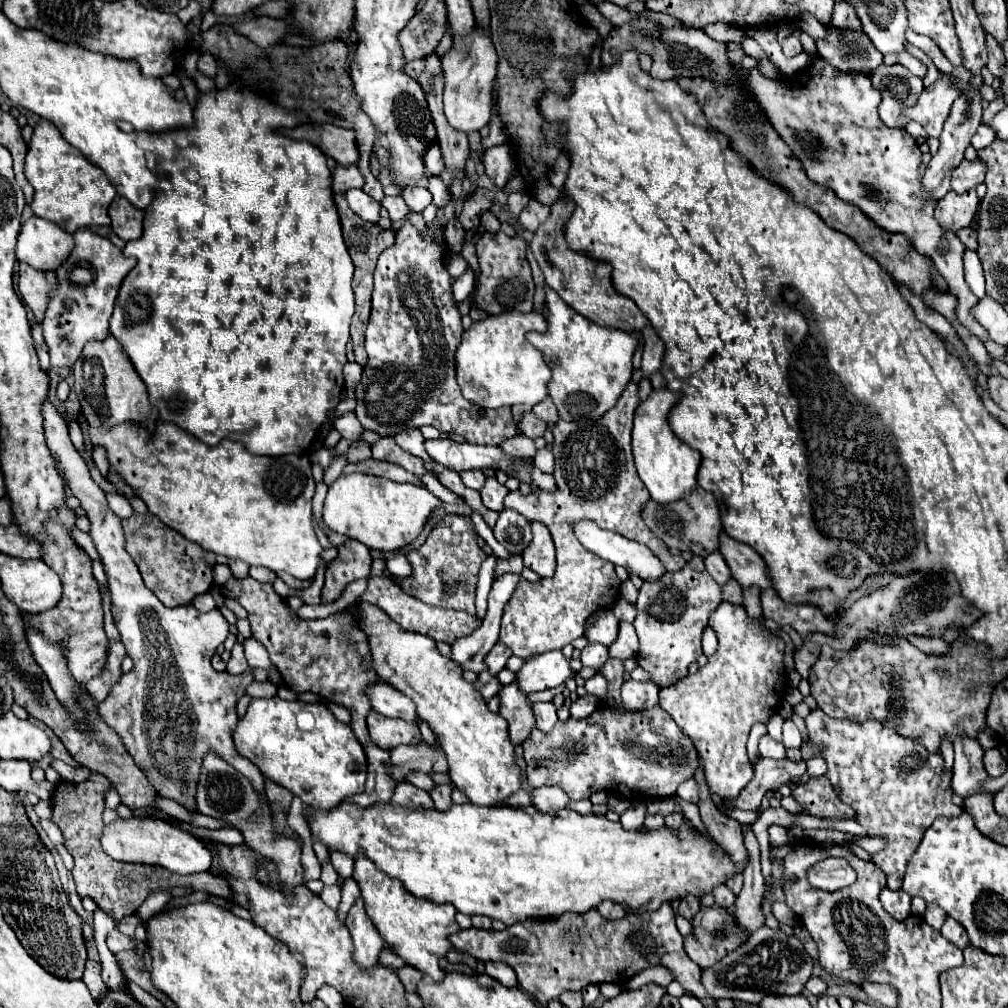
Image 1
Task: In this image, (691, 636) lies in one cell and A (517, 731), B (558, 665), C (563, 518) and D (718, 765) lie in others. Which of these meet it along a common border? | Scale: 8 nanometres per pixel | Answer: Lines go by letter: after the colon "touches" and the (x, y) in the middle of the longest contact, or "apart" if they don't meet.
A: apart
B: apart
C: touches (678, 570)
D: touches (674, 682)

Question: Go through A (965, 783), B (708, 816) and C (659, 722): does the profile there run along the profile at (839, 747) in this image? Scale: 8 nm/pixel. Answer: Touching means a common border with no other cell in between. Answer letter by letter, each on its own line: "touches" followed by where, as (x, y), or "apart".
A: touches (951, 782)
B: apart
C: apart

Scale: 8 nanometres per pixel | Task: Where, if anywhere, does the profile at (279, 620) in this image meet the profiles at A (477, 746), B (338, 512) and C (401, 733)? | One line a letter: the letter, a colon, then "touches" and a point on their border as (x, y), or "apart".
A: touches (366, 641)
B: apart
C: touches (371, 737)

